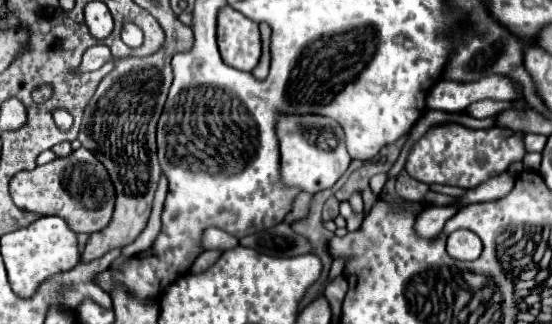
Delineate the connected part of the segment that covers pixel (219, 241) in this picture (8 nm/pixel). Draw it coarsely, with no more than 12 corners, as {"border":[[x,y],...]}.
{"border":[[210,227],[200,249],[231,249],[239,244],[230,233]]}

